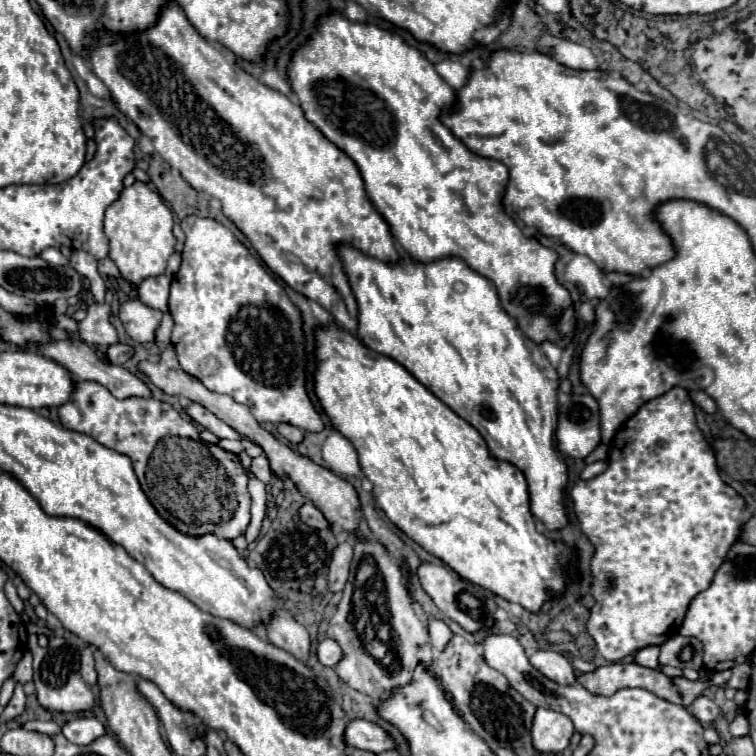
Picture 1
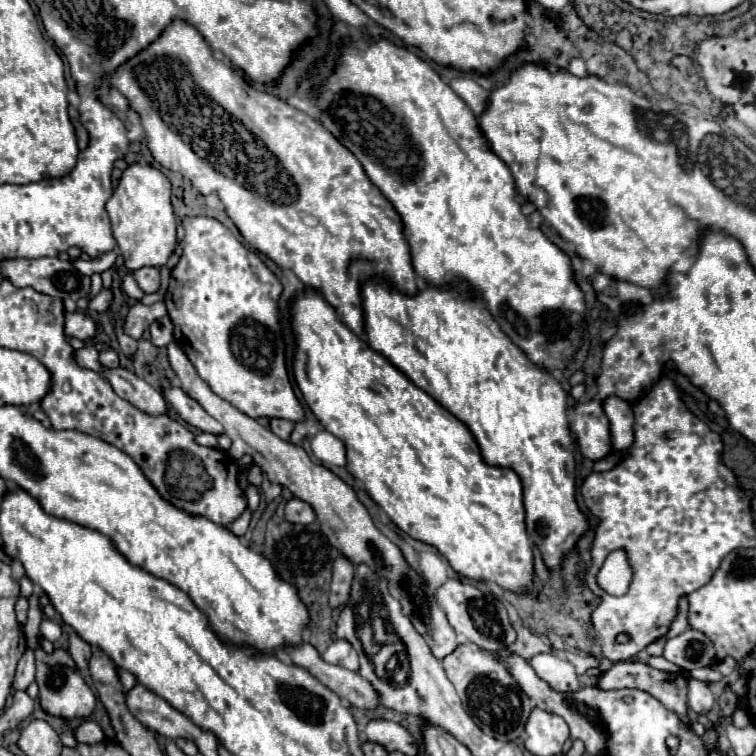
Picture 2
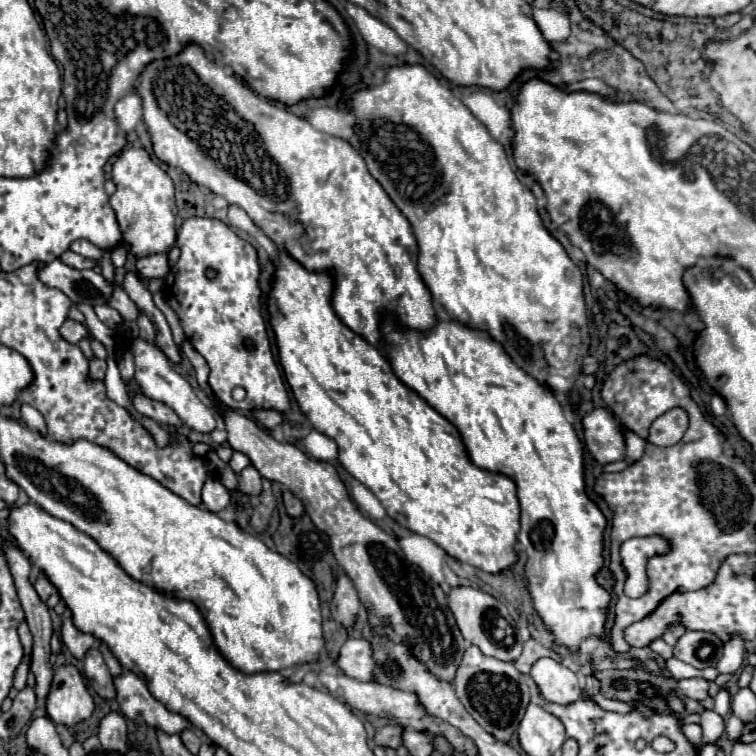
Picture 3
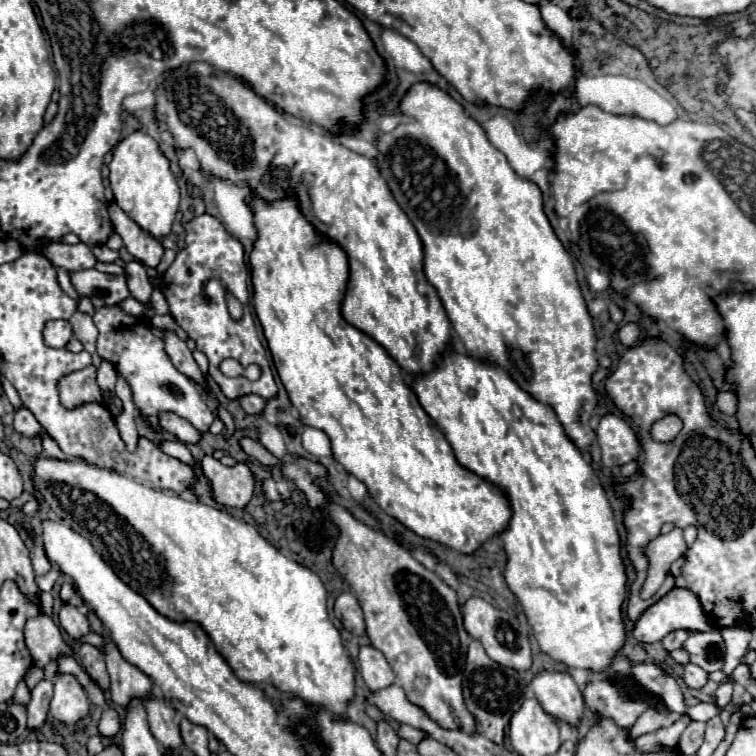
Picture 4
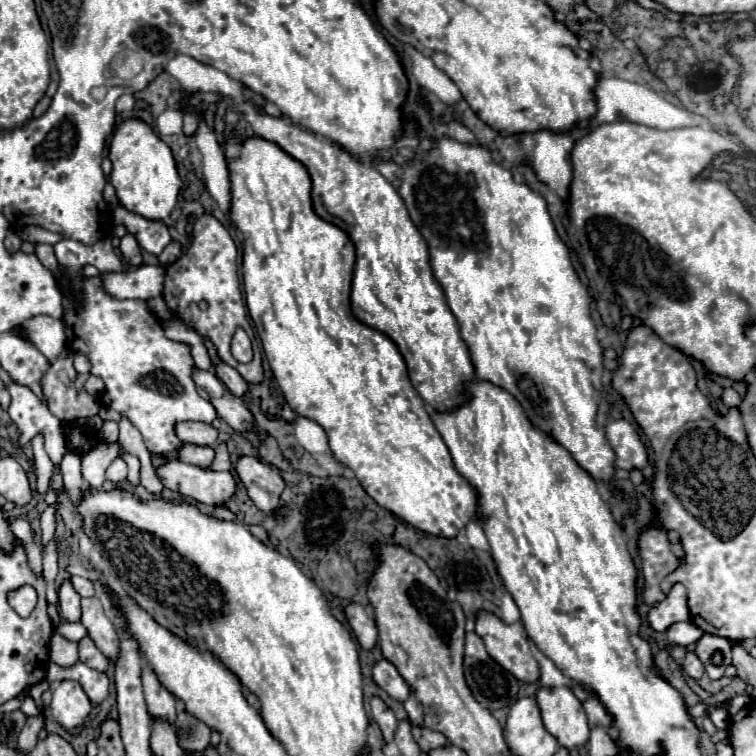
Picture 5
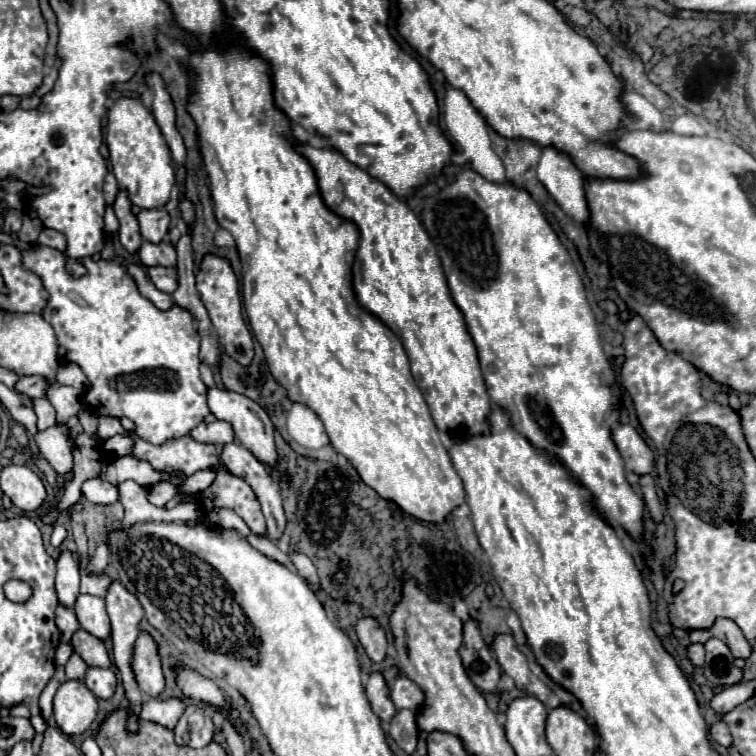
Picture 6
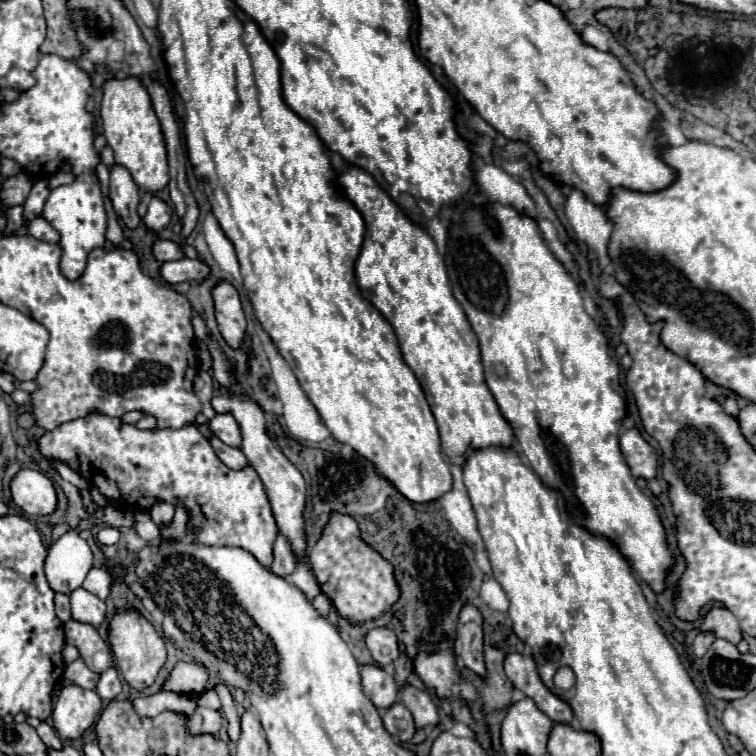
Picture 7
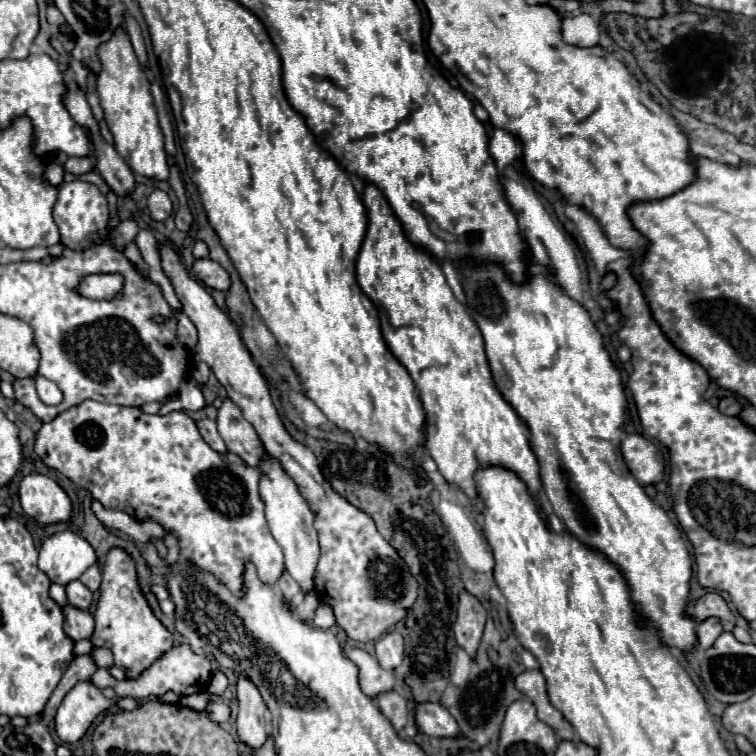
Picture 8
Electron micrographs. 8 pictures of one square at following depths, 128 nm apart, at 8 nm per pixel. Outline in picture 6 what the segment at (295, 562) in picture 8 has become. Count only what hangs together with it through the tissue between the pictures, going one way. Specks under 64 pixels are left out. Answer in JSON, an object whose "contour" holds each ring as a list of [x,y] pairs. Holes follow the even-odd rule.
{"contour":[[[208,388],[208,408],[210,412],[224,422],[230,422],[236,434],[236,440],[248,448],[260,462],[264,462],[266,466],[274,466],[276,464],[276,448],[274,448],[274,426],[268,418],[268,414],[250,398],[238,394],[238,392],[230,392],[226,388]]]}

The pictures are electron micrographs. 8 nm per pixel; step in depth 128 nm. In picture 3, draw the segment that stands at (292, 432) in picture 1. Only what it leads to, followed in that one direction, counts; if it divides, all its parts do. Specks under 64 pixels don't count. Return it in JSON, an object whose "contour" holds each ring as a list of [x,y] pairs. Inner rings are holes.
{"contour":[[[256,410],[254,416],[256,416],[256,420],[260,420],[260,424],[262,424],[264,428],[268,428],[268,430],[278,428],[278,426],[282,424],[282,420],[284,420],[282,414],[276,412],[276,410]]]}

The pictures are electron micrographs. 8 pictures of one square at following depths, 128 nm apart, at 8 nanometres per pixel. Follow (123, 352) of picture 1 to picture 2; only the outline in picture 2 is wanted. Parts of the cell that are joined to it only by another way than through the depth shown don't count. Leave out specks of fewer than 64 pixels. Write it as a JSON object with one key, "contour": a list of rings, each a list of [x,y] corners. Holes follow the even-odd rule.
{"contour":[[[106,348],[100,352],[100,362],[104,364],[104,368],[118,368],[120,366],[120,358],[118,358],[118,352],[112,350],[112,348]]]}

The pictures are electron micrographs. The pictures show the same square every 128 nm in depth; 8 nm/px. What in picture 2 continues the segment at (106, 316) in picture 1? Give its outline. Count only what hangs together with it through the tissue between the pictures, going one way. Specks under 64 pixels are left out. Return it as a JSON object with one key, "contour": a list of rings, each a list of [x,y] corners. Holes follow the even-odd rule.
{"contour":[[[74,312],[74,314],[66,314],[64,332],[66,332],[66,336],[78,338],[82,342],[88,342],[88,340],[96,338],[98,324],[96,324],[96,320],[92,316],[82,314],[82,312]]]}

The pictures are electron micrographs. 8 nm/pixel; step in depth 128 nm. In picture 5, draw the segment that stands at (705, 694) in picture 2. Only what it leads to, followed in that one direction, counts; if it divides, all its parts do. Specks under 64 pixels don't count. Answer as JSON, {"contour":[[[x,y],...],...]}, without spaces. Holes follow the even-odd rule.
{"contour":[[[688,652],[686,654],[686,660],[684,660],[684,672],[686,676],[694,678],[694,680],[700,680],[704,676],[704,666],[702,662],[698,660],[698,656],[694,652]]]}

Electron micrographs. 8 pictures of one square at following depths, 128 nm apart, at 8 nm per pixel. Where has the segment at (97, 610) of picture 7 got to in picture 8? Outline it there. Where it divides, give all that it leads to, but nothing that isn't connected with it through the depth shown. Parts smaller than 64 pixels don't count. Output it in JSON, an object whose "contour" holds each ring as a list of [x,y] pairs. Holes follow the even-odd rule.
{"contour":[[[74,580],[72,584],[68,584],[66,594],[68,594],[68,604],[72,604],[78,610],[88,610],[92,606],[94,596],[80,580]]]}

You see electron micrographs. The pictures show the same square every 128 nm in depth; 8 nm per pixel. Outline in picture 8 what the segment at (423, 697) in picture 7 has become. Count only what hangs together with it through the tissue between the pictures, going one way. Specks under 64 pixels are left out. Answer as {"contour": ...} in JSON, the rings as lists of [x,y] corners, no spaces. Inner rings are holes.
{"contour":[[[434,702],[416,704],[416,726],[426,736],[436,736],[436,738],[458,734],[456,720],[444,706]]]}

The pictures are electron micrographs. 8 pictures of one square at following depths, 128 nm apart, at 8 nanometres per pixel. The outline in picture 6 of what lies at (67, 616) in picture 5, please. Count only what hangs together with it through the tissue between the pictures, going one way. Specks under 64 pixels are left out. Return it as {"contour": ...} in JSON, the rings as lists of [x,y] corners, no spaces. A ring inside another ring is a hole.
{"contour":[[[62,552],[56,562],[58,574],[56,574],[56,592],[58,602],[66,608],[74,608],[78,598],[78,586],[80,586],[80,570],[78,570],[78,558],[70,552]]]}

